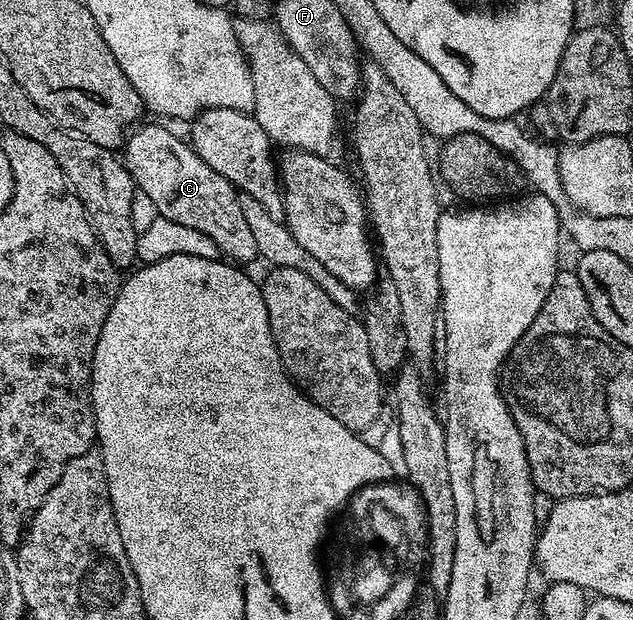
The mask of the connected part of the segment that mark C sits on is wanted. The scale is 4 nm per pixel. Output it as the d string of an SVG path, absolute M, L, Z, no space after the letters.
M156 123L139 127L123 144L122 162L139 194L154 201L157 216L178 221L178 225L190 225L190 229L198 229L198 233L206 233L206 237L214 241L217 252L233 264L245 265L251 259L255 260L254 237L242 214L241 196L232 183L214 173L214 169L194 153L191 145L185 140L183 143L174 132Z

